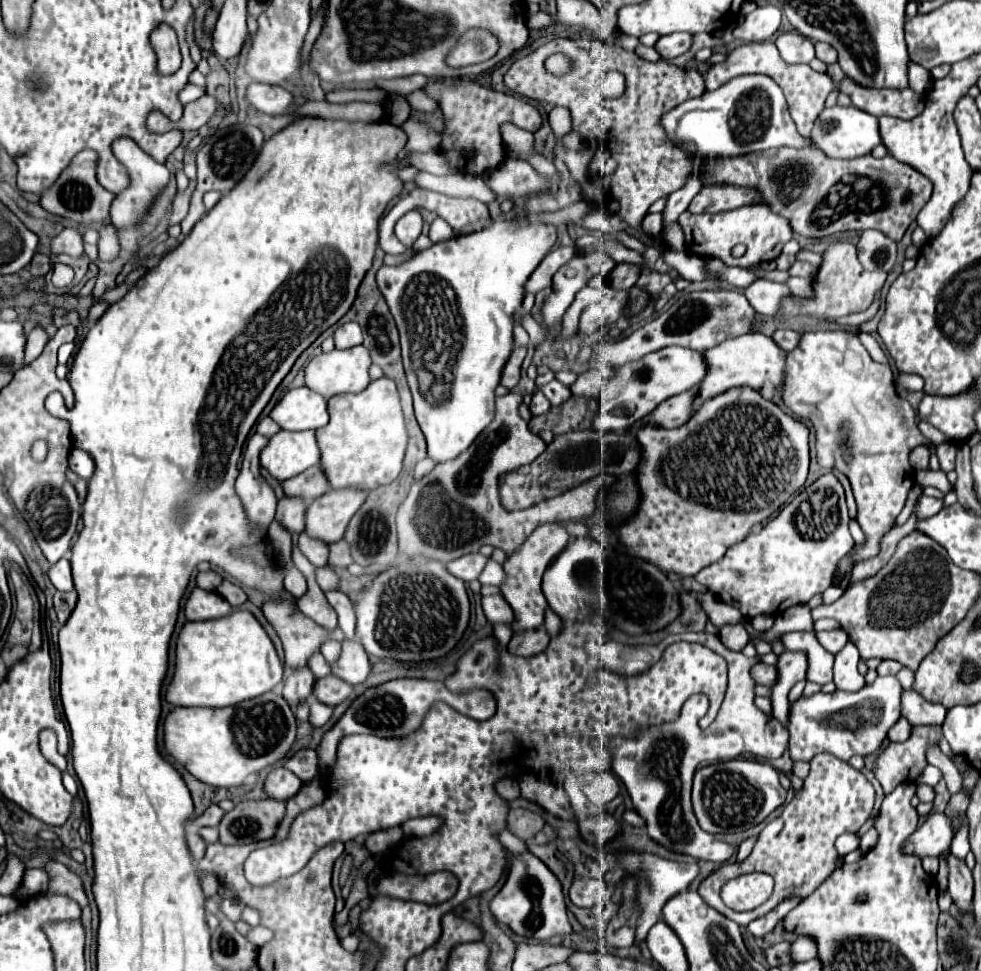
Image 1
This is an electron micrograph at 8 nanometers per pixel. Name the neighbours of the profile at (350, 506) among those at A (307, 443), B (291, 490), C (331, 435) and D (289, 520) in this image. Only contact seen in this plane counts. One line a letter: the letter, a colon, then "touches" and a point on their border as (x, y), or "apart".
A: apart
B: touches (318, 497)
C: touches (347, 487)
D: touches (303, 517)

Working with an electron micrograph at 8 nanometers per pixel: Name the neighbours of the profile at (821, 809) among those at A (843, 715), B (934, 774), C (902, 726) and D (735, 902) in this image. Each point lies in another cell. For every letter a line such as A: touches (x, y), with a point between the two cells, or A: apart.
A: touches (831, 753)
B: apart
C: apart
D: touches (745, 874)

